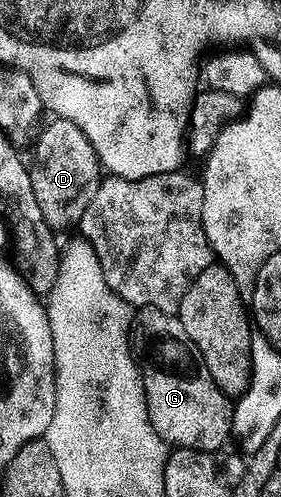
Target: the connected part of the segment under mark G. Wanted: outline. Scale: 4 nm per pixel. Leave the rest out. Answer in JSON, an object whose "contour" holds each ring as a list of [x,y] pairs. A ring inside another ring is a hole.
{"contour":[[[150,306],[138,309],[129,323],[129,348],[143,380],[149,423],[163,441],[173,448],[206,452],[217,452],[225,441],[230,441],[233,406],[225,403],[228,402],[227,395],[218,388],[215,380],[211,380],[177,317]]]}

